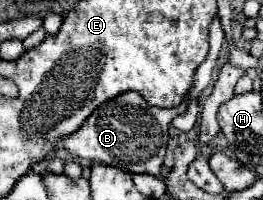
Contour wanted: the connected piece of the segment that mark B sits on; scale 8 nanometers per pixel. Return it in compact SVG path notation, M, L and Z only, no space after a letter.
M215 18L215 22L209 28L209 54L205 58L205 62L199 66L199 70L195 72L195 82L191 86L191 90L187 92L187 98L183 98L183 102L175 108L155 108L149 106L137 92L123 92L119 94L115 100L109 100L105 104L101 104L97 110L93 110L93 114L85 120L85 124L71 136L65 136L61 140L61 146L65 150L69 150L73 156L79 156L83 160L93 160L93 162L103 162L103 164L113 164L119 168L125 168L131 174L143 172L143 174L151 174L151 176L161 176L163 170L163 158L167 152L167 140L169 140L169 124L171 120L187 110L187 104L191 100L197 100L197 96L211 84L213 80L213 68L217 64L221 46L223 46L223 28L219 24L219 20Z

